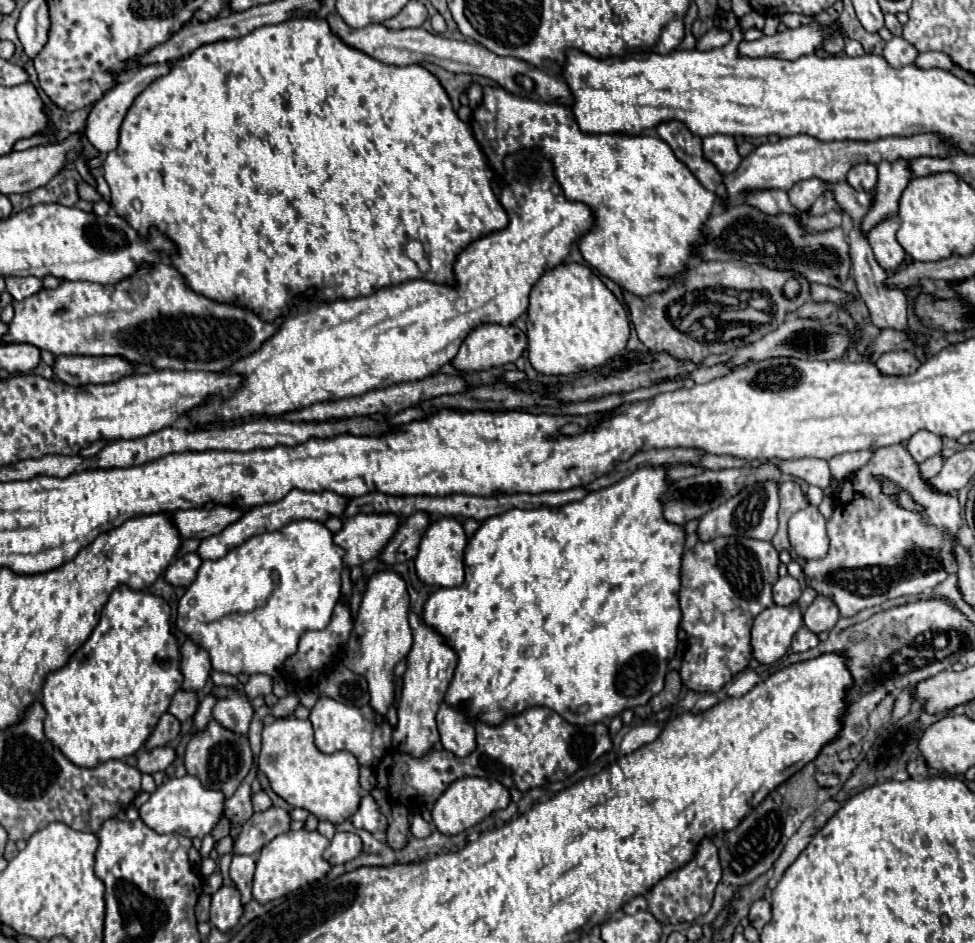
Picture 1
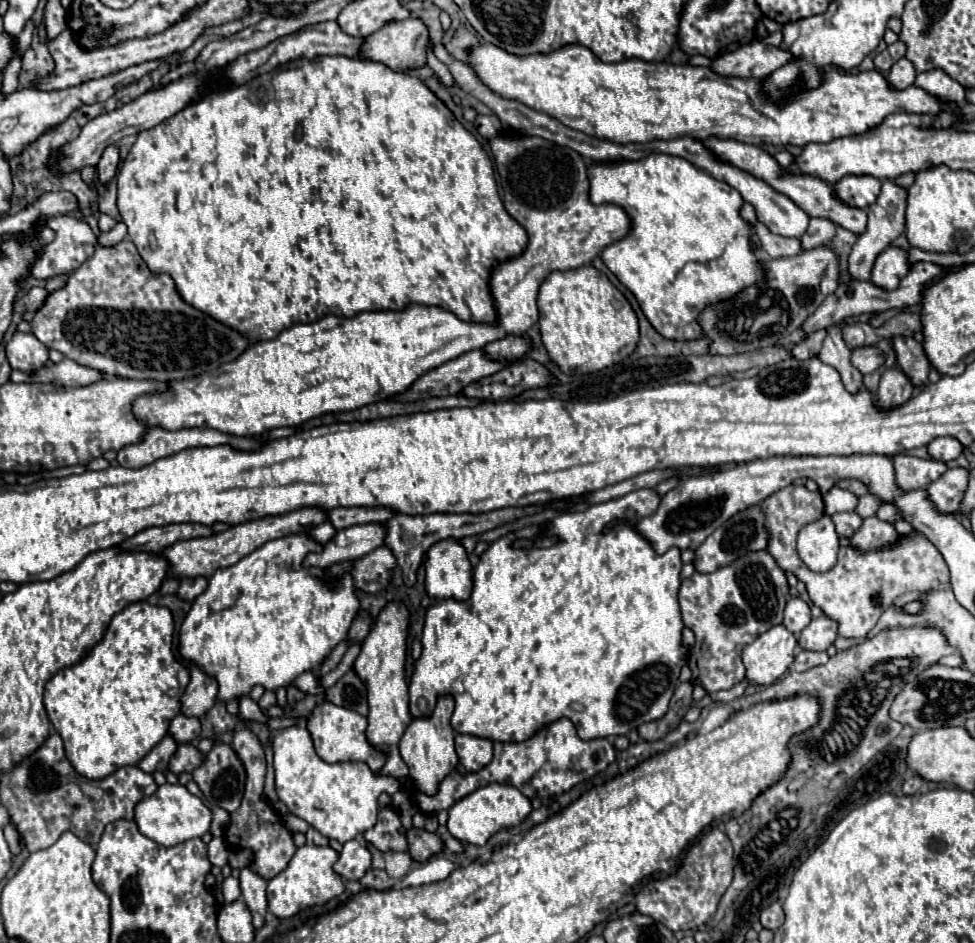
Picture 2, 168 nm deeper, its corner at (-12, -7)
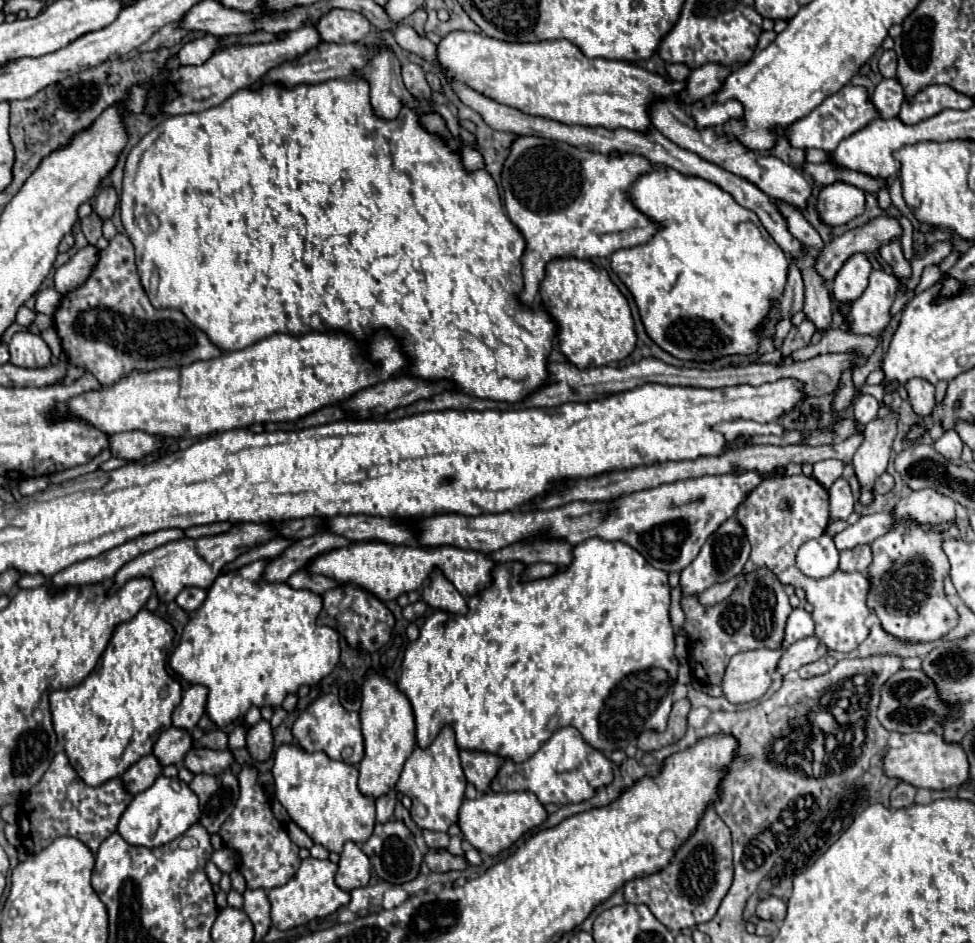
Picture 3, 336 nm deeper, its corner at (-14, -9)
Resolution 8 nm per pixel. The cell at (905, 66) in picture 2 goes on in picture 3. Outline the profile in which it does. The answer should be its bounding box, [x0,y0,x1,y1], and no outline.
[872,79,906,119]

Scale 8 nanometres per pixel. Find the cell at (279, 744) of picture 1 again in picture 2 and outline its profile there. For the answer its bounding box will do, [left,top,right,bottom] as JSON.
[272,725,400,843]

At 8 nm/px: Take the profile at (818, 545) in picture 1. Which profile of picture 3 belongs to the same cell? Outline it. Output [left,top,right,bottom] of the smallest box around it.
[796,535,838,579]

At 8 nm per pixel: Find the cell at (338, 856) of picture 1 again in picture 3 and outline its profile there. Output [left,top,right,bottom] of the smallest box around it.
[336,841,370,891]

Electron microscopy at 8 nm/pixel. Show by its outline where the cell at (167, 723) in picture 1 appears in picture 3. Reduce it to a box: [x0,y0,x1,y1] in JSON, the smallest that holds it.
[120,755,162,795]

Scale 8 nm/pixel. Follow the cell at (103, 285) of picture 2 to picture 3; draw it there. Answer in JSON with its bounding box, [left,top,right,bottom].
[54,235,222,385]

